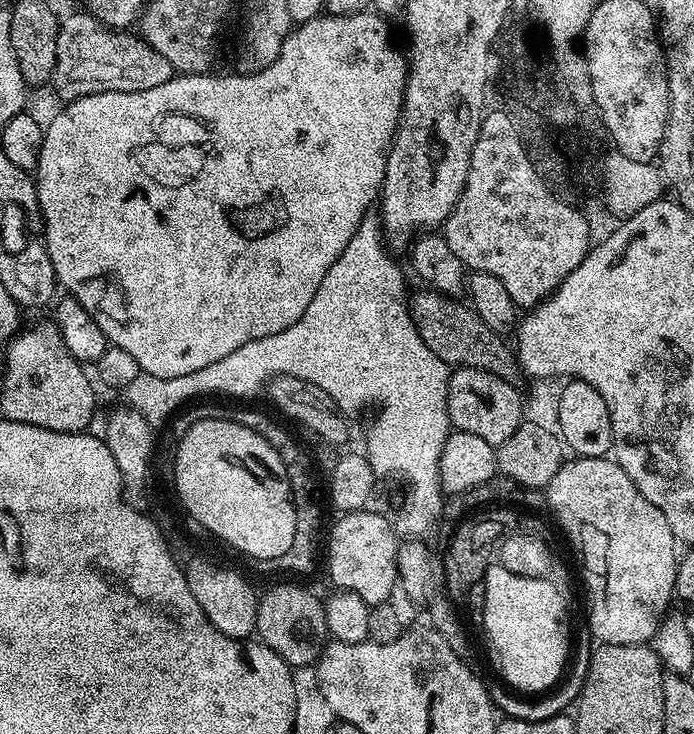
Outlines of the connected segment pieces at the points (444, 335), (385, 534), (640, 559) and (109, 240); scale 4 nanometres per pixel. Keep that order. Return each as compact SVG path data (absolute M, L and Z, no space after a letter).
M424 286L421 289L421 292L416 292L413 296L411 293L408 312L422 342L426 342L426 346L430 346L430 350L434 350L434 354L438 354L444 364L456 368L486 370L511 384L521 383L522 373L513 345L509 341L507 344L497 329L486 326L486 322L482 322L471 303L437 292L435 288Z
M373 510L346 512L328 536L328 576L337 589L353 592L369 606L386 603L397 579L398 533L391 519Z
M581 456L579 458L565 459L561 464L558 474L548 484L546 489L548 504L552 507L552 512L556 515L558 523L564 527L564 532L568 535L568 540L580 551L580 560L584 563L584 580L588 583L588 600L592 605L588 608L588 624L592 627L592 632L597 636L600 644L648 644L652 635L660 629L660 621L664 619L669 611L668 603L674 600L676 591L676 569L678 567L678 541L670 530L670 522L666 522L666 514L658 510L638 490L638 486L622 470L622 466L617 464L615 459L602 456Z
M365 10L365 11L362 11L362 12L359 12L359 13L358 13L358 14L354 14L354 15L353 15L353 16L329 16L329 15L327 15L327 14L321 14L321 15L319 15L319 16L316 16L316 17L314 17L314 19L313 19L313 20L307 20L307 22L306 22L306 23L305 23L305 24L302 24L302 25L299 25L299 27L297 27L297 28L296 28L296 29L295 29L295 30L293 30L293 31L291 31L291 32L289 32L289 34L288 34L288 37L287 37L287 38L286 38L286 42L285 42L285 43L284 43L284 45L283 45L283 46L282 46L282 50L281 50L281 51L280 51L280 56L279 56L279 58L278 58L278 59L277 59L277 60L276 60L276 61L275 61L275 62L273 62L273 64L271 64L271 65L270 65L270 66L266 66L266 67L265 67L265 68L263 68L263 69L262 69L262 71L261 71L261 72L253 72L253 73L251 73L251 74L235 74L235 75L236 75L236 76L212 76L212 75L213 75L213 74L176 74L176 75L173 75L173 77L172 77L172 79L170 79L170 80L167 80L167 81L166 81L166 82L162 82L162 86L153 86L153 87L152 87L152 89L150 89L150 90L138 90L138 91L137 91L137 92L103 92L103 93L102 93L102 94L90 94L90 95L89 95L89 96L83 96L83 97L82 97L82 98L78 98L78 99L77 99L77 100L74 100L74 101L71 101L71 102L68 102L68 103L65 103L65 104L64 104L64 105L63 105L63 107L64 107L64 109L62 109L62 110L61 110L61 112L60 112L60 113L58 113L58 114L57 114L57 116L56 116L56 117L54 117L54 118L53 118L53 120L52 120L52 121L50 121L50 122L49 122L49 121L47 121L47 124L46 124L46 127L45 127L45 129L44 129L44 141L43 141L43 142L42 142L42 154L41 154L41 155L40 155L40 157L39 157L39 158L38 158L38 166L37 166L37 167L36 167L36 171L35 171L35 173L34 173L34 183L35 183L35 186L36 186L36 197L37 197L37 198L38 198L38 202L39 202L39 203L40 203L40 210L39 210L39 213L38 213L38 216L39 216L39 219L41 219L41 218L42 218L42 219L44 219L44 236L43 236L43 235L42 235L42 243L43 243L43 245L44 245L44 249L46 249L46 251L48 251L48 253L49 253L49 254L50 254L50 262L51 262L51 263L52 263L52 265L53 265L53 266L54 266L54 274L55 274L55 275L56 275L56 283L57 283L57 285L59 285L59 287L60 287L60 288L61 288L61 289L63 289L63 291L64 291L64 292L65 292L65 293L67 293L67 295L69 295L69 296L72 296L72 297L73 297L73 298L74 298L74 299L76 299L76 301L78 301L78 303L80 303L80 304L81 304L81 305L82 305L82 306L86 306L86 310L87 310L87 311L88 311L88 312L89 312L89 314L90 314L90 315L91 315L91 316L92 316L92 317L93 317L93 318L94 318L94 322L98 322L98 326L102 326L102 334L106 334L106 338L107 338L107 339L108 339L108 342L109 342L109 345L111 345L111 347L114 347L114 348L121 348L121 349L122 349L122 350L126 350L126 354L131 354L131 355L132 355L132 357L133 357L133 358L134 358L134 362L138 362L138 366L139 366L139 367L140 367L140 370L141 370L141 372L145 372L145 373L146 373L146 374L150 374L150 375L151 375L151 376L157 376L157 377L158 377L158 378L182 378L182 374L194 374L194 370L202 370L202 366L210 366L210 362L218 362L218 361L220 361L220 360L221 360L221 359L222 359L222 358L226 358L226 354L234 354L234 350L238 350L238 346L246 346L246 342L250 342L250 341L251 341L251 340L257 340L257 339L258 339L258 338L266 338L266 337L267 337L267 336L269 336L269 335L270 335L270 334L278 334L278 333L279 333L279 332L281 332L281 331L282 331L282 330L286 330L286 329L287 329L287 328L289 328L289 327L290 327L290 326L294 326L294 322L298 322L298 318L302 318L302 314L306 314L306 306L310 306L310 301L312 301L312 300L313 300L313 298L314 298L314 294L315 294L315 293L316 293L316 291L318 291L318 286L322 286L322 278L326 278L326 270L330 270L330 266L334 266L334 262L335 262L335 261L336 261L336 259L337 259L337 258L339 258L339 256L340 256L340 255L341 255L341 254L342 254L342 250L346 250L346 242L350 242L350 238L354 238L354 230L358 230L358 226L359 226L359 225L360 225L360 223L361 223L361 222L362 222L362 218L363 218L363 217L364 217L364 216L366 216L366 215L369 215L369 212L370 212L370 209L371 209L371 208L368 208L368 207L370 207L370 206L371 206L371 204L372 204L372 203L374 203L374 202L375 202L375 200L376 200L376 203L377 203L377 200L378 200L378 197L379 197L379 196L380 196L380 195L381 195L381 192L382 192L382 189L383 189L383 187L384 187L384 171L385 171L385 170L386 170L386 162L387 162L387 161L388 161L388 149L389 149L389 148L391 148L391 147L392 147L392 137L393 137L393 135L394 135L394 133L395 133L395 130L396 130L396 127L397 127L397 126L398 126L398 122L399 122L399 121L400 121L400 111L401 111L401 110L402 110L402 106L403 106L403 105L404 105L404 83L405 83L405 82L407 82L407 80L408 80L408 65L407 65L407 63L406 63L406 56L405 56L405 53L404 53L404 52L403 52L403 51L401 51L401 49L400 49L400 52L399 52L399 50L398 50L398 49L396 49L396 48L395 48L395 46L394 46L394 45L392 45L392 44L391 44L391 42L390 42L390 41L388 41L388 28L387 28L387 26L386 26L386 25L384 25L384 24L387 24L387 23L386 23L386 20L385 20L385 17L383 17L383 16L381 16L381 15L379 15L379 14L377 14L377 13L375 13L375 12L373 12L373 11L371 11L371 10Z

